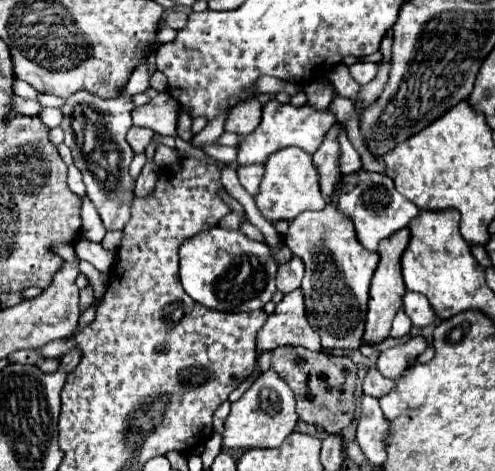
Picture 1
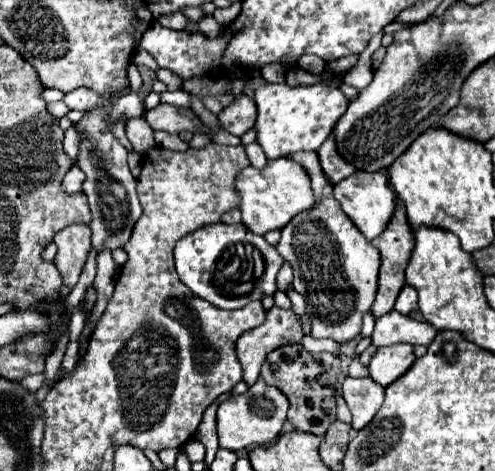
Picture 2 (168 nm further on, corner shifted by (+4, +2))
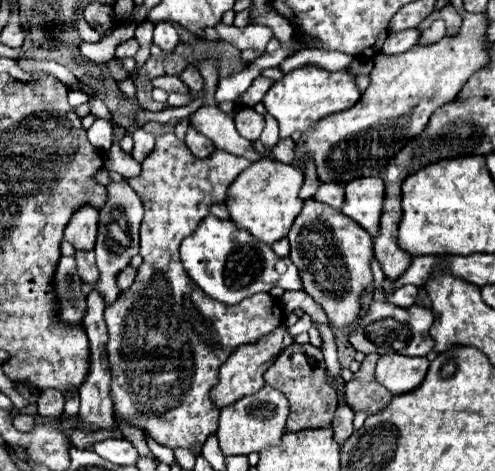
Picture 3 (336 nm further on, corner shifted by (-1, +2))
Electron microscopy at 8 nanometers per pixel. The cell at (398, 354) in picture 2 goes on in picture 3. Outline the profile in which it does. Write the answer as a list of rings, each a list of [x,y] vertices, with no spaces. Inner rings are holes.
[[[384,354],[376,364],[376,380],[392,394],[414,390],[426,376],[430,362],[420,356]]]

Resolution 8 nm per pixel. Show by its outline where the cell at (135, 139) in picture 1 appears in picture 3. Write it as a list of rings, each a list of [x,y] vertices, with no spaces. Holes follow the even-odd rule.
[[[138,128],[138,130],[132,134],[132,138],[134,138],[134,150],[132,150],[132,156],[134,156],[138,162],[142,162],[142,160],[152,152],[156,138],[154,138],[150,132],[142,130],[142,128]]]

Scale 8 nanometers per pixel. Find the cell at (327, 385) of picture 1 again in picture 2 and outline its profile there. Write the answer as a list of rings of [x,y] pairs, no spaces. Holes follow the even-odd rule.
[[[299,344],[291,346],[281,346],[273,350],[263,368],[261,368],[261,378],[269,384],[279,388],[287,398],[289,398],[289,414],[287,420],[301,432],[311,432],[317,436],[325,436],[327,428],[337,420],[337,406],[333,392],[337,388],[337,374],[339,374],[339,358],[329,352],[319,352],[311,354],[303,350]]]

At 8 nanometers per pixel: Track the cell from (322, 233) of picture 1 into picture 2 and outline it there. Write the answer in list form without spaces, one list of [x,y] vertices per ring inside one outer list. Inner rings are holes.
[[[293,152],[287,158],[303,164],[307,168],[307,172],[311,174],[315,204],[311,210],[305,210],[299,216],[295,216],[295,220],[291,220],[291,224],[287,224],[287,228],[281,230],[281,242],[277,244],[277,250],[293,268],[293,288],[301,296],[305,296],[307,314],[311,316],[311,336],[331,338],[335,342],[351,340],[353,336],[357,336],[361,332],[363,312],[371,308],[375,294],[377,294],[379,250],[371,242],[363,240],[363,236],[359,236],[359,232],[355,232],[355,224],[351,224],[351,220],[347,220],[347,216],[343,216],[343,212],[339,212],[339,204],[335,204],[333,190],[331,190],[333,186],[327,182],[327,178],[319,166],[317,154],[315,152]]]

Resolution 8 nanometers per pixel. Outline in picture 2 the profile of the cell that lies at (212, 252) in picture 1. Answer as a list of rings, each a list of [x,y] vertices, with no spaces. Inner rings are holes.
[[[205,224],[183,236],[175,246],[175,266],[181,282],[195,296],[223,310],[237,310],[251,300],[275,294],[275,276],[283,262],[275,246],[267,244],[263,236],[251,234],[243,224]]]

